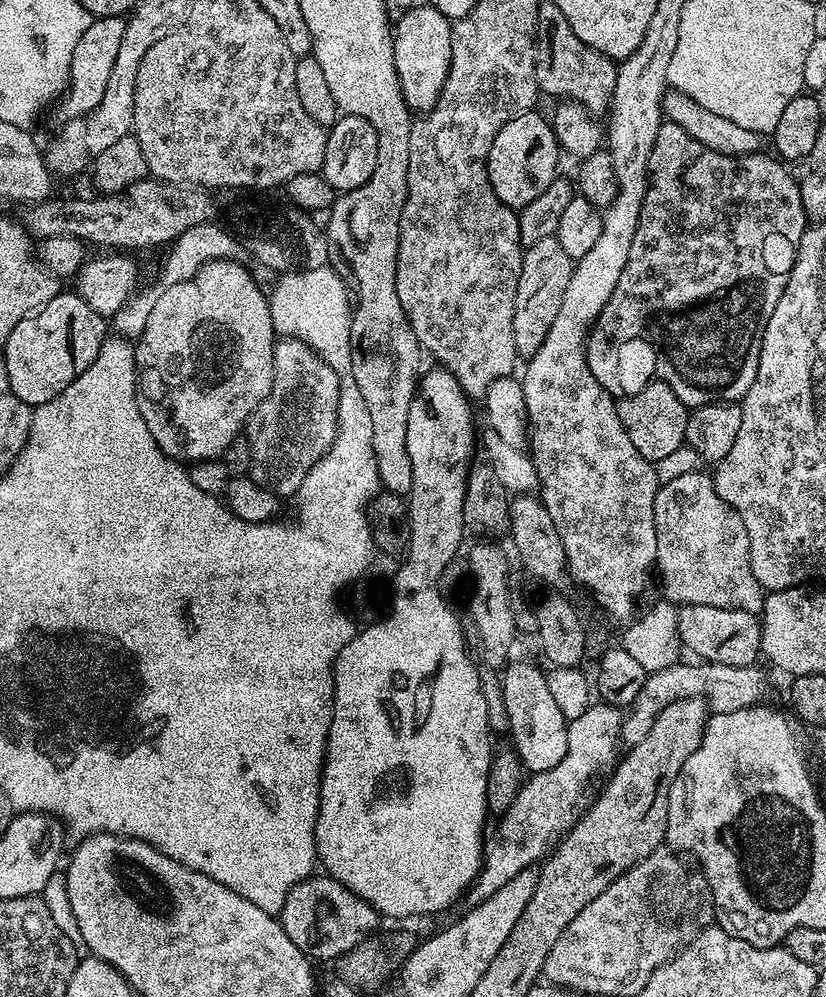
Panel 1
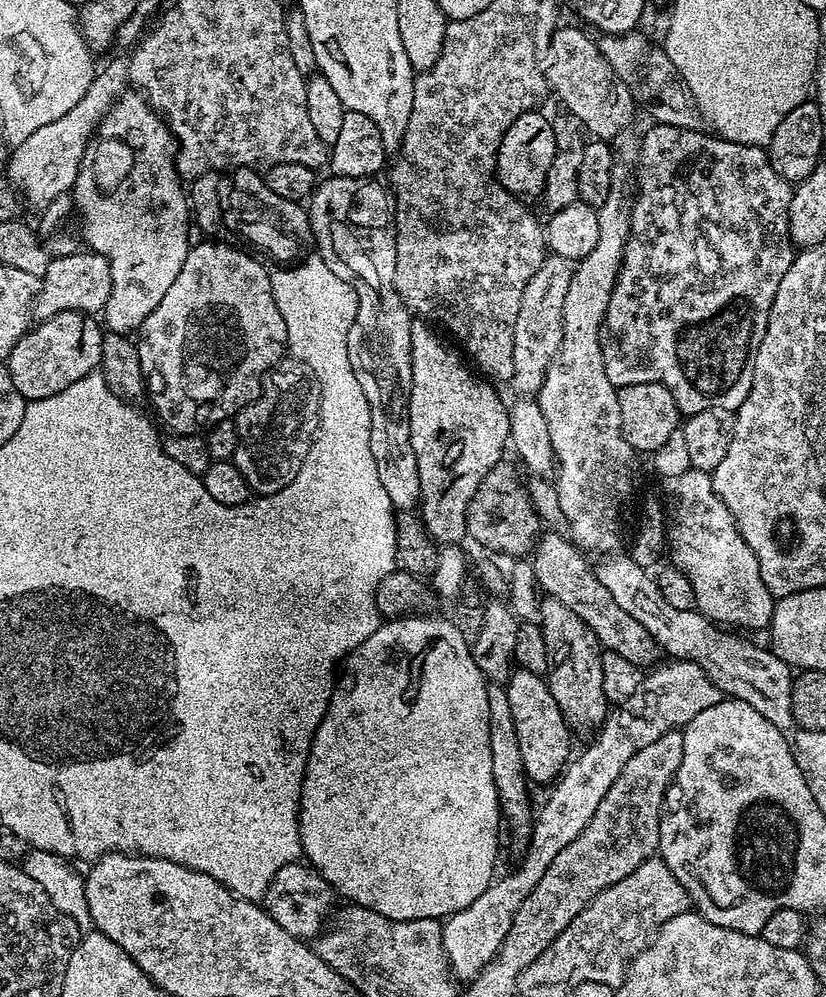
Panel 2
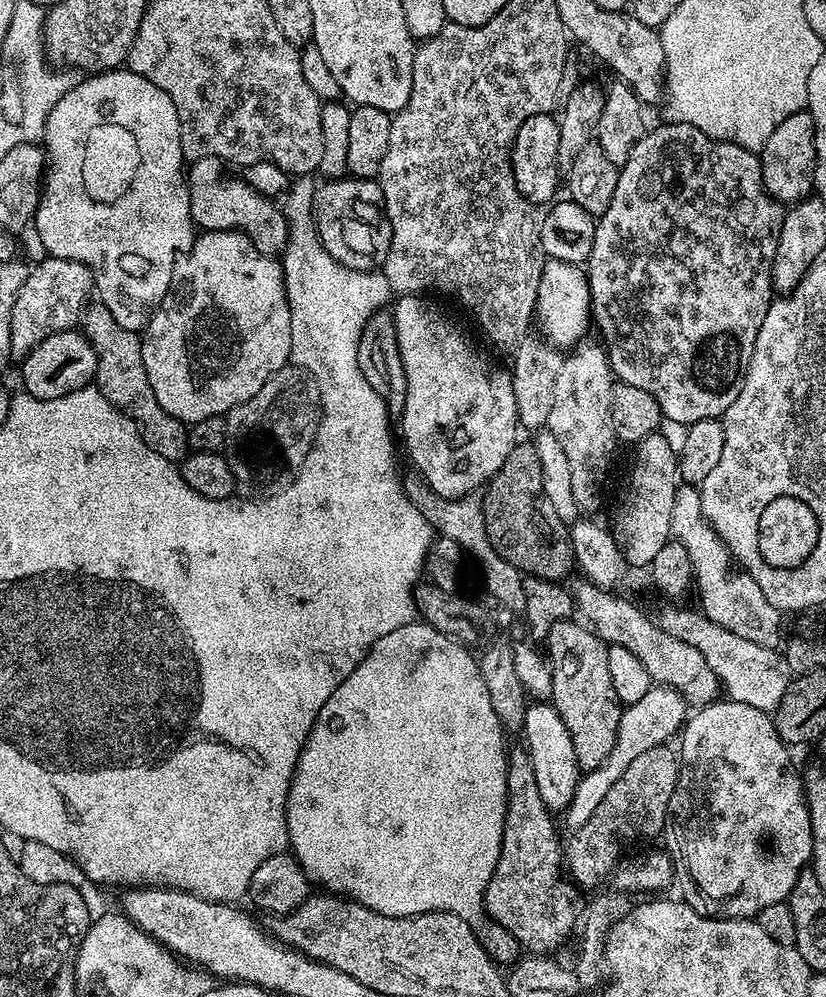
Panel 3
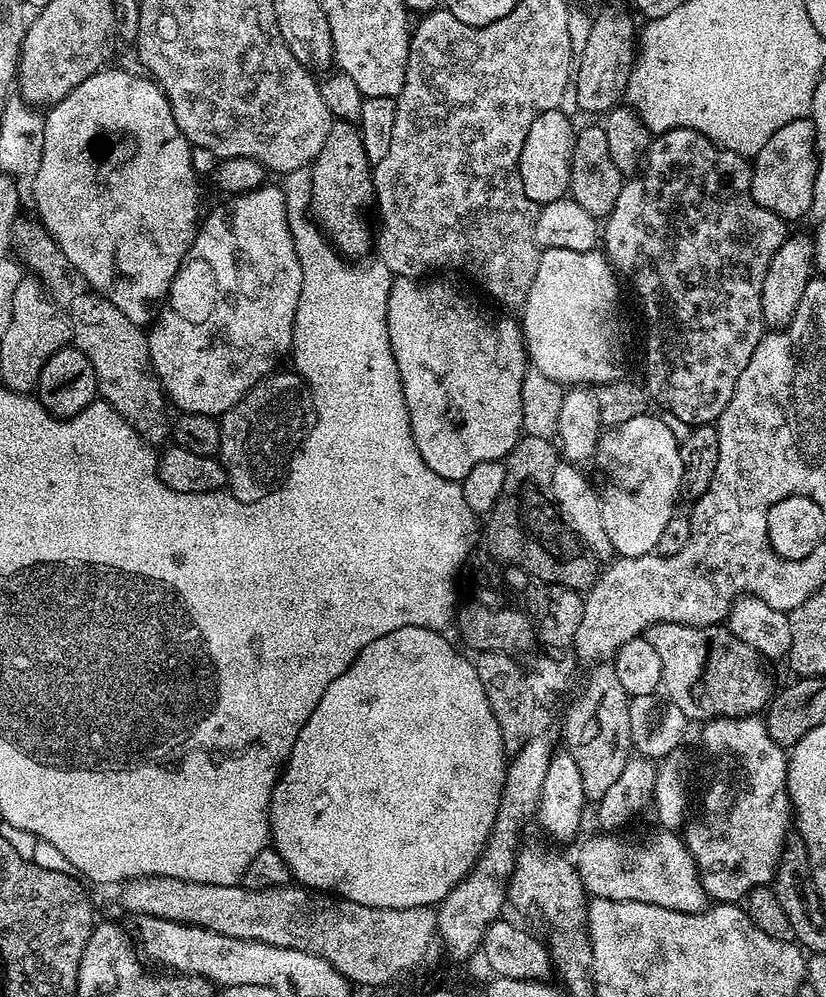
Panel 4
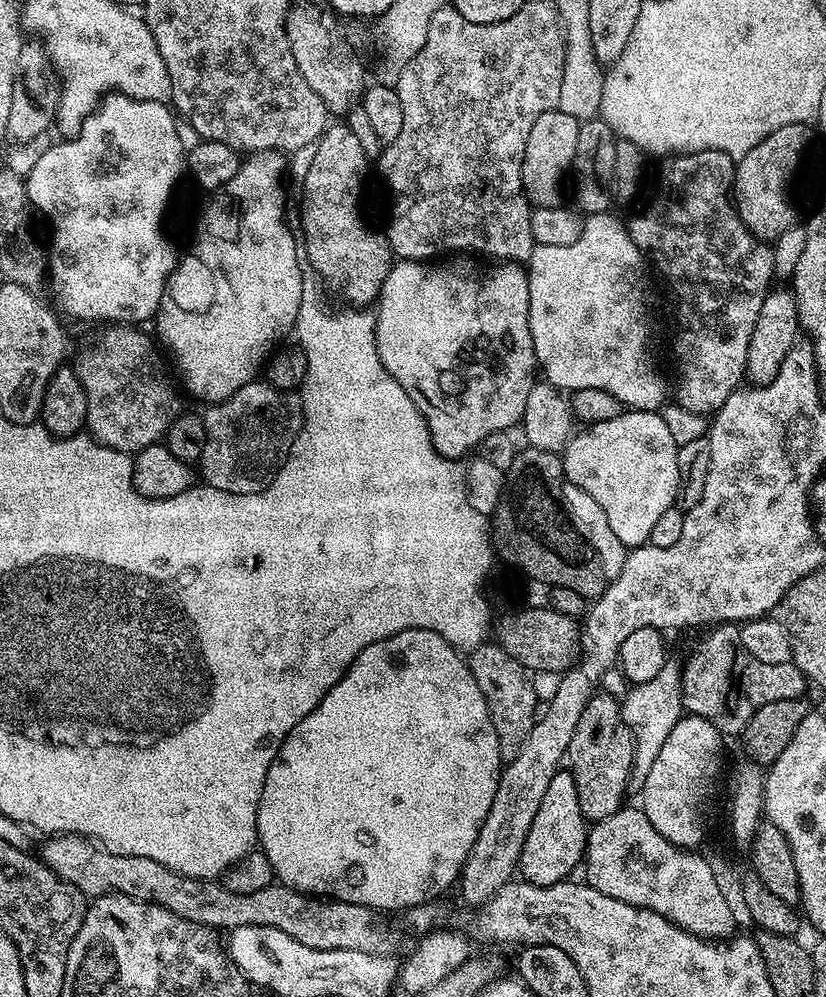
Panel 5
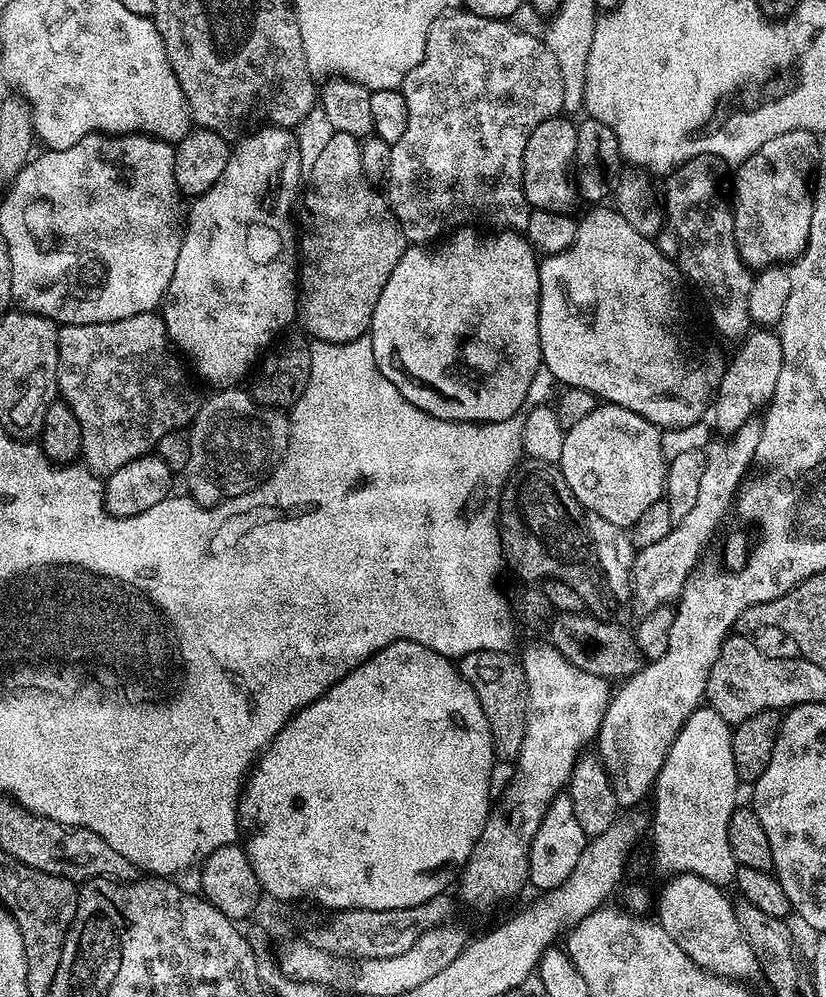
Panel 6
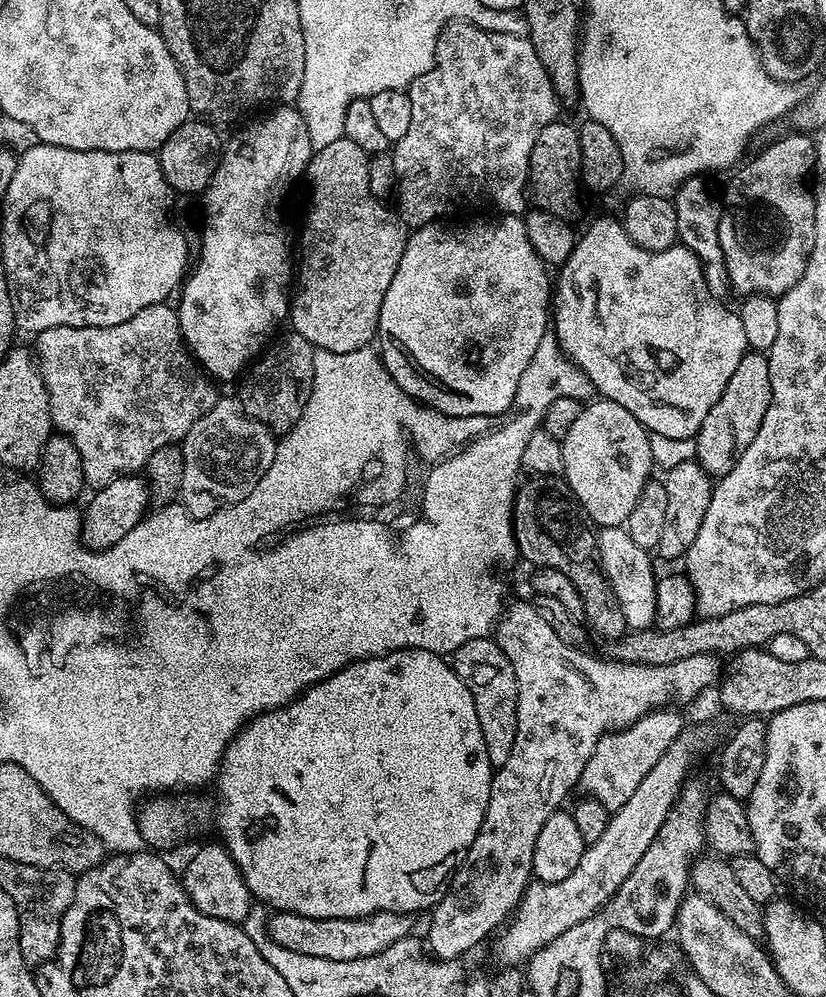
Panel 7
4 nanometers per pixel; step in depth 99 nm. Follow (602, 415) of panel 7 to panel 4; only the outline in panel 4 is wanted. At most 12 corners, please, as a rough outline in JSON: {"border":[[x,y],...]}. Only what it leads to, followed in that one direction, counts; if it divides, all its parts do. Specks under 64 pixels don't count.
{"border":[[659,415],[601,435],[594,464],[617,557],[656,552],[684,463]]}

